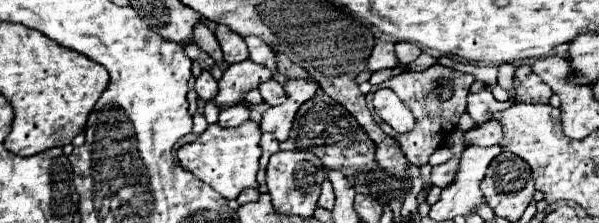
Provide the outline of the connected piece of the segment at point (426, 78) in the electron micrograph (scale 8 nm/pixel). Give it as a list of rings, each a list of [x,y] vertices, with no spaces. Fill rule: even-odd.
[[[433,65],[427,71],[415,73],[415,71],[405,71],[405,75],[393,75],[391,79],[387,79],[385,83],[381,83],[379,87],[389,87],[397,93],[397,97],[405,103],[405,107],[411,109],[413,117],[415,117],[415,127],[409,133],[399,133],[397,135],[397,143],[401,145],[401,151],[405,153],[407,161],[413,165],[425,165],[429,161],[429,155],[457,129],[459,117],[465,113],[467,103],[467,91],[473,85],[473,75],[467,73],[459,73],[455,69],[443,67],[443,65]],[[447,77],[453,95],[449,99],[441,99],[441,85],[437,79]]]

